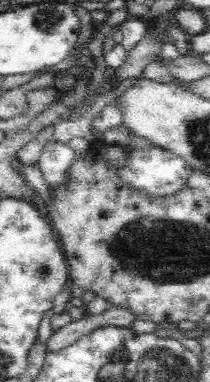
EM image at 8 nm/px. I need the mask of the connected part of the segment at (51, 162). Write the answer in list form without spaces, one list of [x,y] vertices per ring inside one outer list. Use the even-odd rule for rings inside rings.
[[[50,140],[42,147],[38,166],[44,173],[46,183],[64,182],[71,175],[72,159],[75,158],[75,151],[70,147],[69,142]]]

